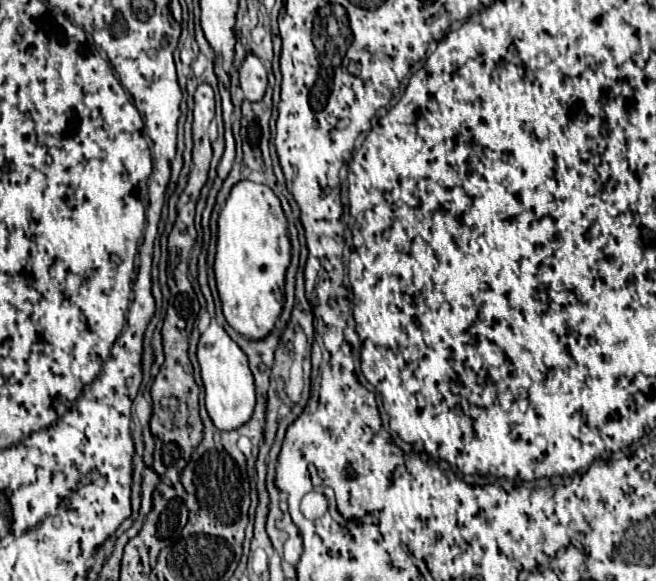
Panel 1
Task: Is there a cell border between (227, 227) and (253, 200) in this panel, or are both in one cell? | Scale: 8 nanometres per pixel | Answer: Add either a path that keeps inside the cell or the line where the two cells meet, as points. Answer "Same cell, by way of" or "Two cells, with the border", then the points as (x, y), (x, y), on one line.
Same cell, by way of (238, 219)

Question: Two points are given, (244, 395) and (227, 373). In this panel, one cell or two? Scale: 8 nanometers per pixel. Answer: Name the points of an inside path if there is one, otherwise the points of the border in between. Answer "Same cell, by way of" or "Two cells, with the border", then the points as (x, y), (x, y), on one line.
Same cell, by way of (232, 384)

